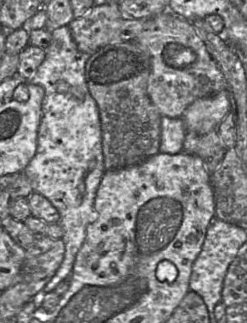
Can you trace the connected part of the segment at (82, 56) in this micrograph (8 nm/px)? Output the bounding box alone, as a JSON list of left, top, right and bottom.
[23,25,105,307]

